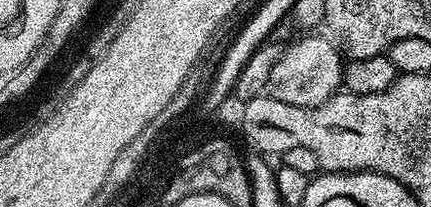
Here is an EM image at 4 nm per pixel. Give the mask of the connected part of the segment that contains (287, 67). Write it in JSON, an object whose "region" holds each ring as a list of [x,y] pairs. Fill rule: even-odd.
{"region":[[[315,36],[300,37],[303,38],[300,42],[280,53],[277,64],[273,64],[273,72],[269,72],[267,90],[270,97],[290,106],[320,106],[335,97],[341,86],[344,59],[330,37],[311,37]]]}

